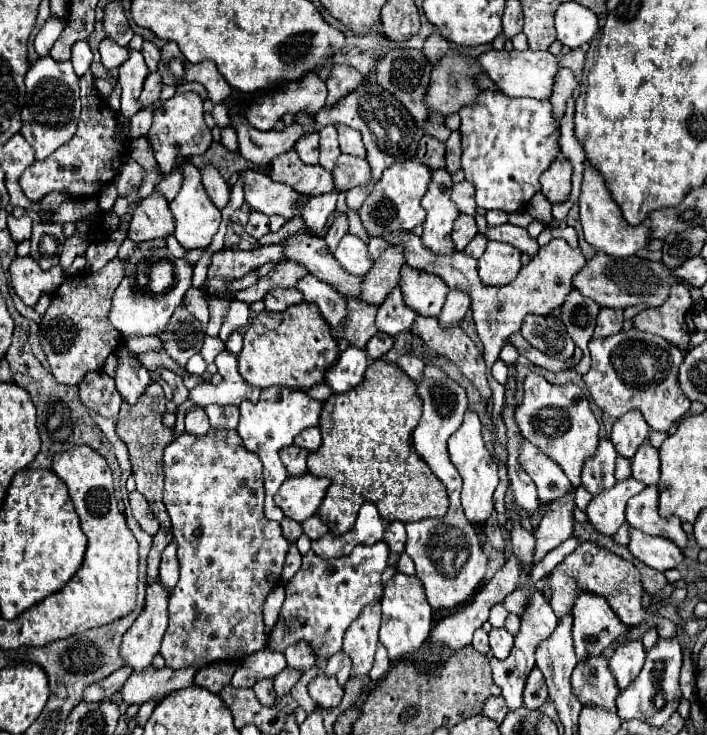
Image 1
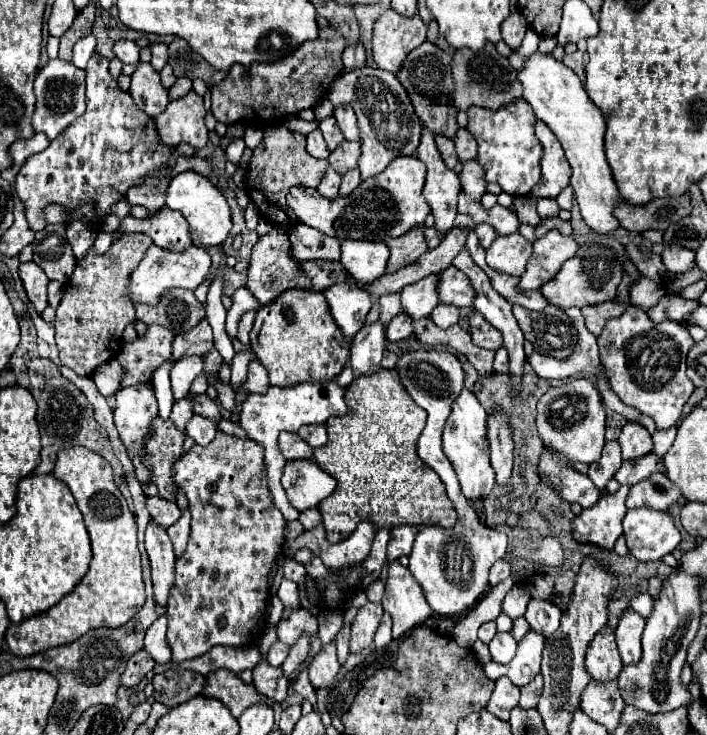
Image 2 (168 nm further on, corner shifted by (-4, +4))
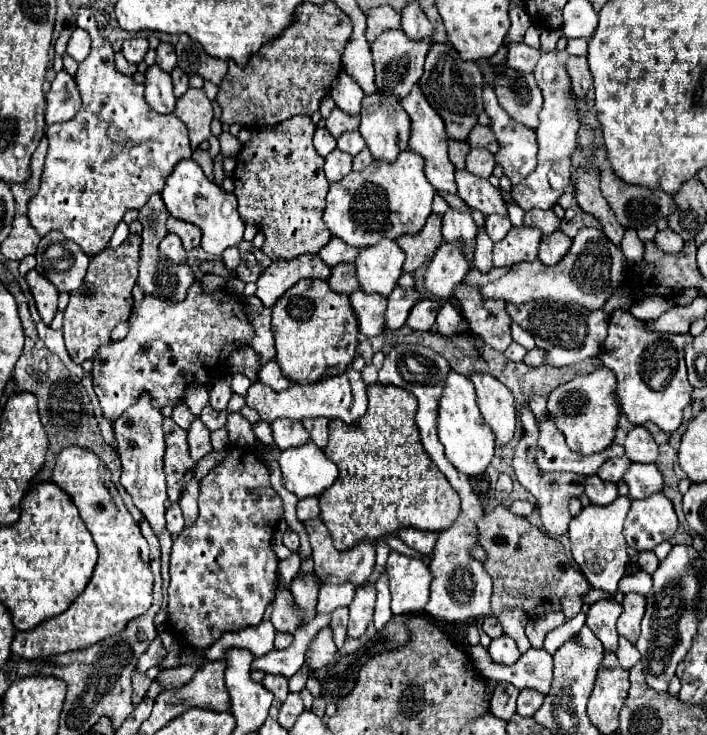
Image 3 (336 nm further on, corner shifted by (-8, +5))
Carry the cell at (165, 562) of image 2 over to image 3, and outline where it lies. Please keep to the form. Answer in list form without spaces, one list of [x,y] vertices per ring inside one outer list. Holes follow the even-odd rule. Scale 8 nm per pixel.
[[[139,396],[119,420],[115,420],[115,438],[117,438],[117,454],[123,464],[121,484],[127,488],[127,492],[133,498],[133,504],[141,510],[145,520],[151,524],[153,532],[159,536],[159,532],[165,532],[165,474],[163,474],[163,454],[165,454],[165,442],[163,442],[163,414],[159,408],[151,404],[151,396]]]

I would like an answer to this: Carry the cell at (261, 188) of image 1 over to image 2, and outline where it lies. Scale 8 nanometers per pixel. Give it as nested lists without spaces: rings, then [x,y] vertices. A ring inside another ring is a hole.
[[[397,157],[389,163],[385,171],[375,177],[361,181],[361,185],[349,195],[337,195],[335,199],[325,199],[317,189],[295,187],[287,195],[287,205],[297,213],[299,221],[319,229],[321,233],[337,239],[365,239],[383,241],[387,237],[399,237],[409,229],[423,225],[425,217],[431,213],[429,203],[423,199],[425,165],[417,157]]]

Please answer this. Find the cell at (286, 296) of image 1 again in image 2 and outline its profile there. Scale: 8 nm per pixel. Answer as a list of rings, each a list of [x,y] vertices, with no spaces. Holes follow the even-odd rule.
[[[271,229],[265,237],[261,237],[251,253],[251,261],[249,261],[249,269],[247,269],[247,283],[245,287],[251,291],[251,295],[259,301],[259,305],[267,305],[271,303],[277,295],[281,295],[287,289],[293,287],[311,287],[311,279],[301,271],[301,263],[295,261],[291,257],[291,243],[287,233],[281,229]]]

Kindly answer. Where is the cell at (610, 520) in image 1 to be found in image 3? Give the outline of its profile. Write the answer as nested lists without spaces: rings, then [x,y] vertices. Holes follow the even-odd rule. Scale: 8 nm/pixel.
[[[617,496],[609,506],[587,506],[577,516],[571,518],[569,538],[571,538],[571,554],[579,564],[581,572],[589,580],[593,588],[615,594],[619,580],[625,574],[627,564],[627,542],[623,538],[623,520],[629,512],[631,500],[627,496]]]

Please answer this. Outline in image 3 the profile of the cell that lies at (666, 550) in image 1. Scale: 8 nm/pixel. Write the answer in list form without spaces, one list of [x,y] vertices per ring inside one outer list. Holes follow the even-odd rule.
[[[653,494],[645,500],[633,500],[625,518],[625,540],[637,552],[655,550],[677,532],[677,516],[665,494]]]

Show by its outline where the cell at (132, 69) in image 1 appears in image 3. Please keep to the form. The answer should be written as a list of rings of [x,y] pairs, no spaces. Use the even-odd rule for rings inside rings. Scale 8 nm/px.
[[[157,64],[149,66],[145,72],[145,100],[159,114],[171,114],[175,108],[175,94],[171,86],[171,76],[163,72]]]

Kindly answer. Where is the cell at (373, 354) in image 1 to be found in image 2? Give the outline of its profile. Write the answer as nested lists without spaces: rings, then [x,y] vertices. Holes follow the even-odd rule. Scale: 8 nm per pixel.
[[[399,313],[395,315],[389,325],[387,325],[387,341],[399,341],[405,339],[413,333],[413,325],[411,325],[411,317],[407,313]]]

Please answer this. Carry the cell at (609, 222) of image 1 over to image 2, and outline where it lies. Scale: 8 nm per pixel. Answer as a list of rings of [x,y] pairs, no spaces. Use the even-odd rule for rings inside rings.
[[[533,53],[525,63],[525,69],[519,71],[519,81],[523,85],[523,99],[533,107],[535,117],[545,121],[563,145],[565,157],[573,169],[571,187],[585,223],[595,233],[615,231],[619,221],[613,217],[613,209],[619,205],[619,191],[603,151],[605,117],[601,109],[591,103],[581,79],[551,55]]]

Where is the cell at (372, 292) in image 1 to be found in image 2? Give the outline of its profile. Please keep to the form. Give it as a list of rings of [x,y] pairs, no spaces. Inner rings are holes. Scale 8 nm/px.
[[[413,227],[401,237],[387,237],[385,245],[391,251],[387,271],[395,273],[405,265],[411,265],[427,251],[427,239],[423,233],[423,227]]]

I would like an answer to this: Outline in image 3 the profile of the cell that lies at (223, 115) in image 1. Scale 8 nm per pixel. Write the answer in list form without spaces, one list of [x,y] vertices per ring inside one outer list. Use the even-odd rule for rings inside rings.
[[[223,132],[219,136],[219,142],[221,142],[221,152],[223,156],[237,156],[239,154],[239,148],[243,146],[237,138],[233,138],[229,132]]]

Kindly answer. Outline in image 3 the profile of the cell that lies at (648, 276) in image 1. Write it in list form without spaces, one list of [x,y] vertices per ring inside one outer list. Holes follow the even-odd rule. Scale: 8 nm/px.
[[[583,228],[573,238],[571,250],[555,266],[543,266],[539,260],[535,260],[509,268],[493,268],[487,274],[481,274],[477,268],[471,268],[463,284],[479,288],[479,292],[491,300],[505,300],[515,304],[531,300],[549,300],[561,304],[579,304],[585,310],[595,310],[601,308],[625,280],[625,268],[627,260],[623,252],[599,228]]]

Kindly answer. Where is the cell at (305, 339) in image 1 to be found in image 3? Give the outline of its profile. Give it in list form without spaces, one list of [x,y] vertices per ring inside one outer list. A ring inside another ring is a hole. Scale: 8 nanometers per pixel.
[[[301,280],[281,296],[273,310],[271,330],[275,338],[275,362],[289,382],[309,384],[321,376],[345,372],[355,358],[357,320],[347,294],[333,292],[325,280]]]

